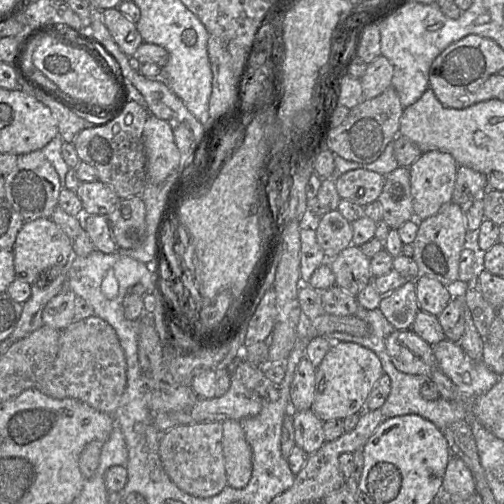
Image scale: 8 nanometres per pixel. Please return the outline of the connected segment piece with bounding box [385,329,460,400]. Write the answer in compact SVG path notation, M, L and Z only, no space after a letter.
M411 329L394 331L385 340L385 347L397 370L425 375L436 383L441 398L459 399L457 386L438 368L433 347Z

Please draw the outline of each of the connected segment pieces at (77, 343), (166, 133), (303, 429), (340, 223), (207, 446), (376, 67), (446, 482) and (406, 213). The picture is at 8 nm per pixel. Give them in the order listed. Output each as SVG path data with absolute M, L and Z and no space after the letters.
M93 315L83 320L74 320L65 330L60 331L57 357L35 388L55 399L82 401L114 417L126 382L126 360L117 334L110 324Z
M149 115L143 129L143 144L147 157L147 184L159 184L180 163L180 152L169 123Z
M311 409L294 412L293 425L295 443L307 454L313 454L326 442L323 421Z
M338 210L313 219L316 239L327 259L332 259L352 244L352 225Z
M218 421L180 425L161 433L161 462L178 488L192 496L208 498L219 494L228 485L222 438L222 422Z
M382 55L368 64L364 75L360 78L363 99L369 100L375 98L389 87L392 87L393 73L392 64Z
M454 455L449 458L442 481L442 491L468 498L476 492L473 476L464 461Z
M398 167L384 176L384 185L377 199L382 207L382 220L390 229L398 229L413 219L409 167Z

